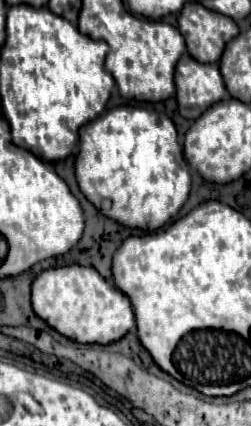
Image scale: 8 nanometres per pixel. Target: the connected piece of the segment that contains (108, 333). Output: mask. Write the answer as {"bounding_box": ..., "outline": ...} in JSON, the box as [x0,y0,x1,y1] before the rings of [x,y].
{"bounding_box":[32,265,136,345],"outline":[[[82,265],[42,271],[32,283],[32,309],[52,329],[76,343],[108,345],[122,339],[136,325],[128,297],[110,287],[94,267]]]}

